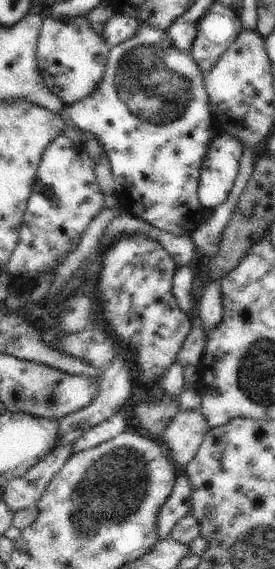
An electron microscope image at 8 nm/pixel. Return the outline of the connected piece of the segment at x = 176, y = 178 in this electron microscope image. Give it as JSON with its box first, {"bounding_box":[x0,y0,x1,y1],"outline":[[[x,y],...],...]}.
{"bounding_box":[66,23,214,237],"outline":[[[142,23],[139,31],[134,38],[124,41],[109,51],[107,58],[107,67],[105,68],[104,78],[96,89],[95,93],[87,96],[81,101],[75,102],[66,108],[66,119],[83,132],[91,132],[102,142],[105,153],[110,161],[112,174],[115,182],[115,194],[118,204],[124,212],[132,216],[139,217],[145,223],[156,227],[161,231],[173,234],[177,237],[190,237],[193,232],[204,222],[206,209],[200,204],[197,197],[197,188],[199,185],[200,165],[204,160],[208,145],[214,130],[211,126],[211,108],[209,105],[209,96],[205,89],[204,73],[191,57],[190,51],[177,51],[170,42],[167,31],[162,31],[158,27],[152,27],[149,24]]]}

